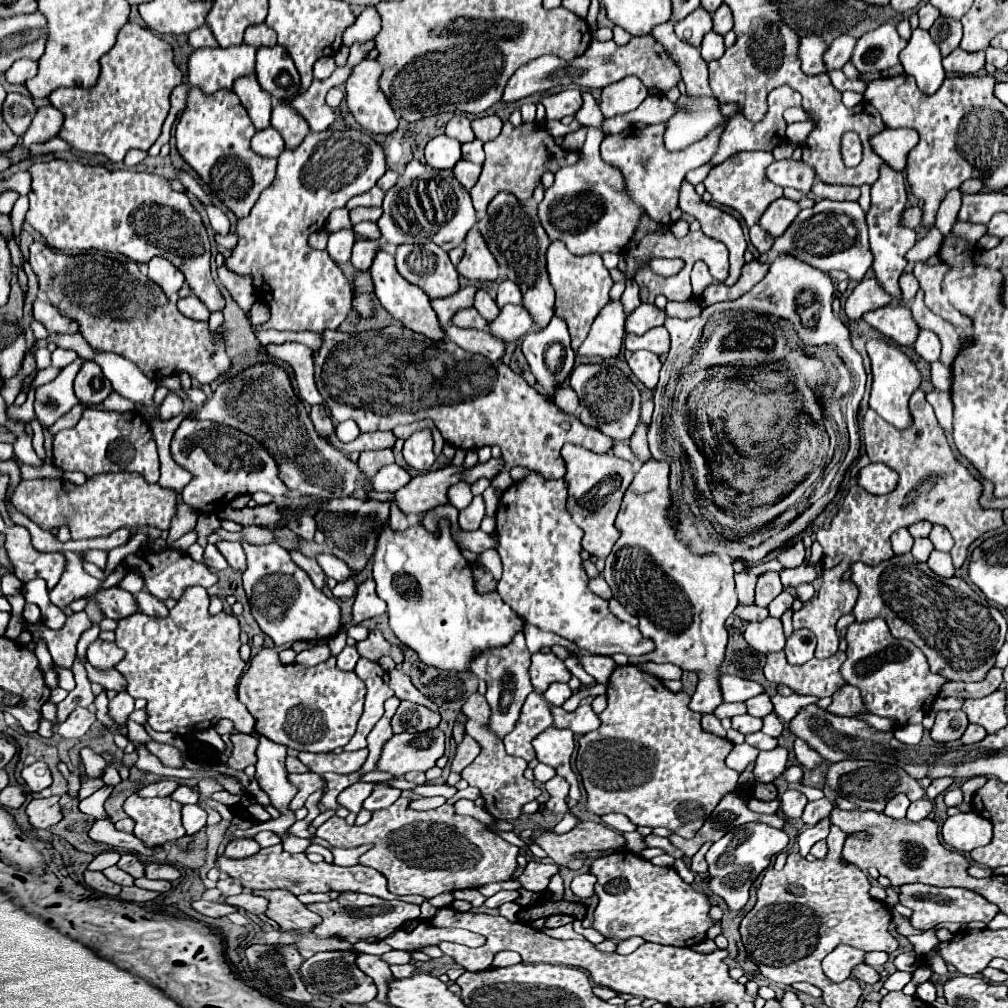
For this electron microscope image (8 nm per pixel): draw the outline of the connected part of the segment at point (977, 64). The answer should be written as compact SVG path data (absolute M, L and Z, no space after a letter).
M955 49L949 57L943 59L943 67L949 75L953 75L953 73L975 75L985 67L985 51L967 53L963 49Z

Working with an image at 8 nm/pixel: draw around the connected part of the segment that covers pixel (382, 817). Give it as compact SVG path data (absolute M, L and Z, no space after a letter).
M399 797L387 809L379 809L365 825L347 825L345 819L333 815L321 827L317 837L333 847L357 847L375 843L359 863L377 869L389 881L389 891L395 895L417 893L435 897L443 891L477 889L485 883L507 881L517 867L519 847L507 843L475 817L457 815L453 805L441 805L429 811L413 811L409 799Z

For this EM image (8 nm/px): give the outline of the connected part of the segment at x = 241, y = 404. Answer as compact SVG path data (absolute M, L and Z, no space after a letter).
M271 361L247 367L239 375L223 381L207 397L201 411L189 411L187 417L223 423L263 441L269 453L277 459L281 479L291 491L297 489L301 495L323 499L347 497L355 491L357 463L319 437L305 405L301 405L301 399L291 385L289 373Z

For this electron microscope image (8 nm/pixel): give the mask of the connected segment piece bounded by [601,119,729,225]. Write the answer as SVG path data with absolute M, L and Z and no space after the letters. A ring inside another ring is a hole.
M725 119L723 125L717 125L717 129L711 129L709 135L705 135L705 139L701 139L681 151L665 149L665 145L663 145L665 123L649 125L643 129L629 127L629 129L625 129L625 133L605 135L605 139L601 143L601 157L607 163L611 163L613 167L619 167L623 171L629 195L647 211L647 215L653 221L657 221L661 225L671 225L683 213L677 205L681 181L685 179L687 171L705 165L709 161L709 157L713 157L713 153L717 153L717 141L719 141L721 133L725 131L727 121L729 119ZM645 163L649 163L649 165L645 165Z

